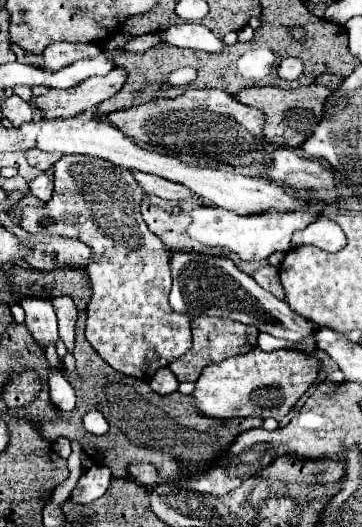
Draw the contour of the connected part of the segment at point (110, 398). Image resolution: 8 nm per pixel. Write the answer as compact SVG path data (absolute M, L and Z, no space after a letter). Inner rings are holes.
M78 313L76 323L76 373L66 375L66 379L74 385L78 403L72 413L64 413L56 409L50 403L50 397L38 395L30 409L24 411L28 417L36 419L40 425L40 433L48 441L56 441L58 437L68 437L70 441L78 441L84 447L84 453L96 463L110 469L112 477L116 479L132 479L128 473L128 465L134 461L148 461L156 465L156 471L160 473L162 481L176 481L176 479L188 479L194 475L204 473L208 467L214 465L216 457L220 457L226 447L236 441L236 437L248 429L262 427L262 419L210 419L196 411L194 401L190 395L182 395L178 391L170 395L158 395L150 389L150 385L144 379L128 377L124 373L114 371L98 353L96 349L86 341L84 337L84 313ZM96 403L104 403L104 417L110 423L110 429L106 435L96 437L88 433L82 425L82 417L86 411L96 409Z

